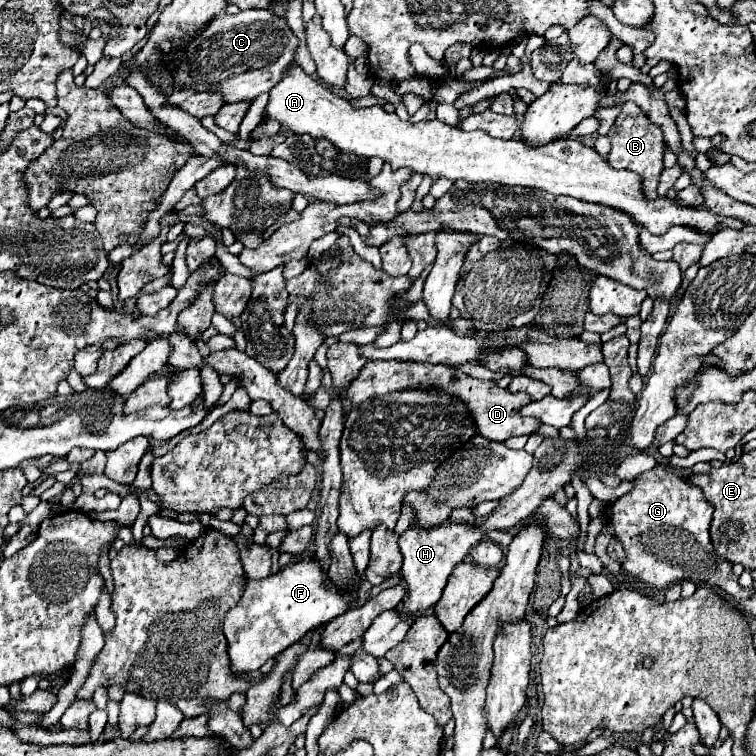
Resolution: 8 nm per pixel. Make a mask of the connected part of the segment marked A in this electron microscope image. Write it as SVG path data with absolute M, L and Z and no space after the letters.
M292 64L280 84L270 90L266 118L278 120L284 128L296 134L310 134L312 138L326 138L338 150L356 156L378 156L392 168L412 168L432 178L450 178L466 182L494 182L502 186L524 186L544 190L552 196L572 196L582 202L602 204L616 208L634 218L650 234L664 234L672 226L688 226L702 234L716 234L722 228L740 228L734 218L722 218L706 208L688 208L668 196L646 200L642 178L632 170L614 170L598 156L594 148L582 146L578 140L566 138L538 148L526 146L520 140L502 140L486 134L484 130L464 132L462 128L446 126L440 120L410 124L396 114L388 114L382 106L354 108L346 98L324 88L310 78L300 66Z

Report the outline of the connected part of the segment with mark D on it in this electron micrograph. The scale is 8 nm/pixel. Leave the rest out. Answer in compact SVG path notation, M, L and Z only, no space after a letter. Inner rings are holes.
M392 360L390 362L368 362L364 372L360 372L360 380L356 380L356 384L352 384L352 404L356 408L356 404L362 404L364 400L368 400L368 396L382 396L388 392L396 392L400 388L412 388L412 384L436 384L436 388L444 388L446 392L460 396L460 400L464 400L464 404L468 404L472 418L476 420L478 434L482 434L488 440L506 442L512 436L530 436L530 434L538 432L538 428L540 428L540 420L520 416L520 408L532 402L526 392L512 394L512 392L500 388L496 382L472 378L472 376L468 376L460 370L454 370L452 366L444 366L444 364L416 364L416 362L400 364L396 360L394 362Z

